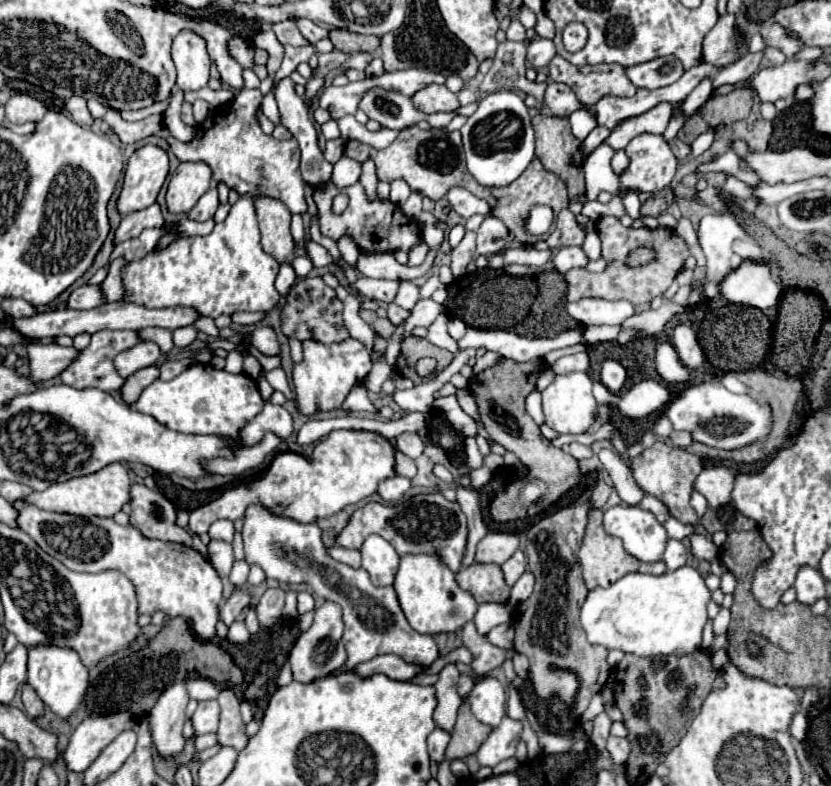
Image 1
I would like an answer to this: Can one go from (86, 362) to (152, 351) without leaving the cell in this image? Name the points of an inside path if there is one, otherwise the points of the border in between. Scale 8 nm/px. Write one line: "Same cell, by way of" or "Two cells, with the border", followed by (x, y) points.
Two cells, with the border (125, 378), (117, 373), (113, 359), (119, 353), (133, 348), (133, 345), (139, 343), (141, 338)

